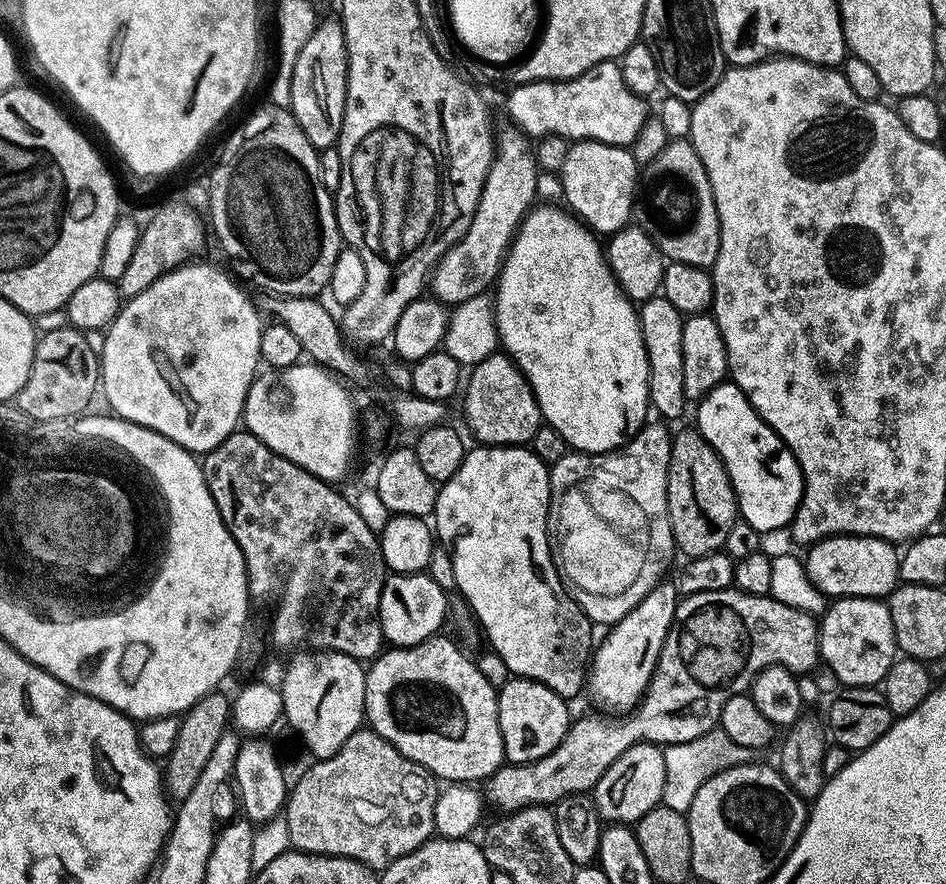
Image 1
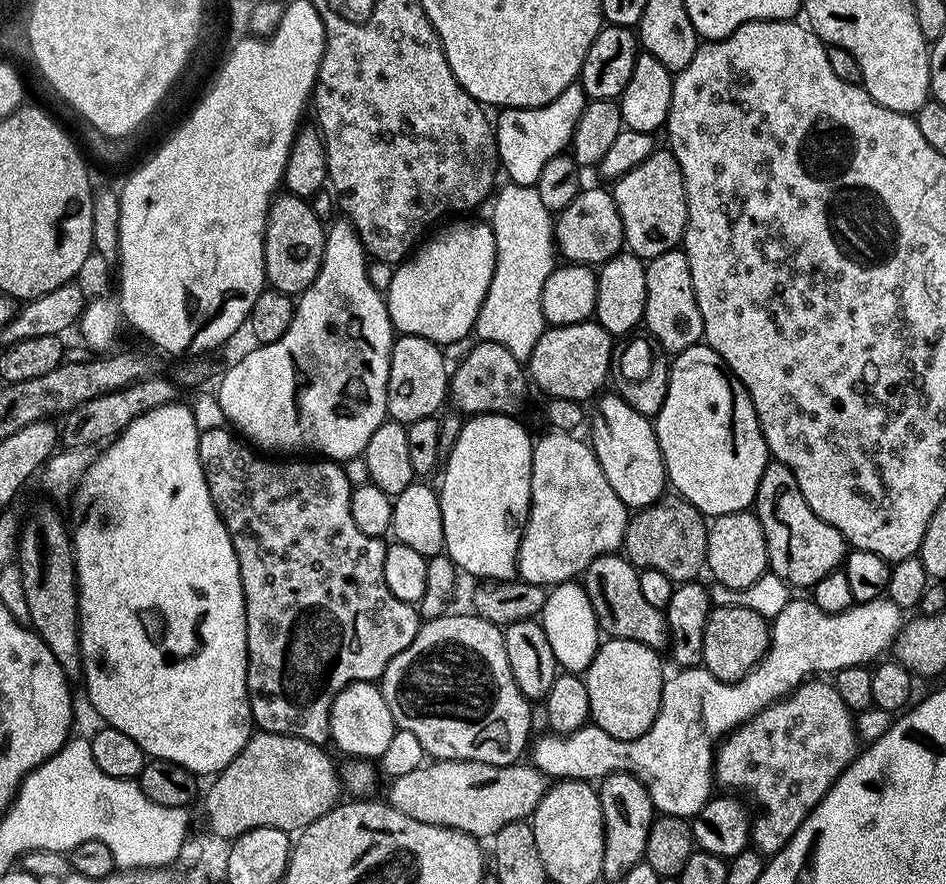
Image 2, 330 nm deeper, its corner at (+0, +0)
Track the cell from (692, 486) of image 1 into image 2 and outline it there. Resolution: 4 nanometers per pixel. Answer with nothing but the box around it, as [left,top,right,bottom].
[622,498,709,582]

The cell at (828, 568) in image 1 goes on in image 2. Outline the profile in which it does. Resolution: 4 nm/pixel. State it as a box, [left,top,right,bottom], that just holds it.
[754,462,846,590]

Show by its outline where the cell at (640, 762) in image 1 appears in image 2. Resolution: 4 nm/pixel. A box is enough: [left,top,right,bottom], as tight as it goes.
[582,638,666,740]

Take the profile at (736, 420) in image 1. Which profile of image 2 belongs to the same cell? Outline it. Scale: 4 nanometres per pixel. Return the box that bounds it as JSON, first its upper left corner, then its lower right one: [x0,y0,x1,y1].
[654,342,770,517]

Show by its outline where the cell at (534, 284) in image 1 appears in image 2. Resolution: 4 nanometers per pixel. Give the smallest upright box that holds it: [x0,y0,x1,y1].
[590,394,666,510]

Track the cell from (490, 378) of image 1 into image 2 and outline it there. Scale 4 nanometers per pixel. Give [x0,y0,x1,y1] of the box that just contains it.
[526,318,614,402]

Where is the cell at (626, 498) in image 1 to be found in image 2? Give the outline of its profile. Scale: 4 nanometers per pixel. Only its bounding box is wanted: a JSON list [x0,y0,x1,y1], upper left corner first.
[518,431,630,586]

